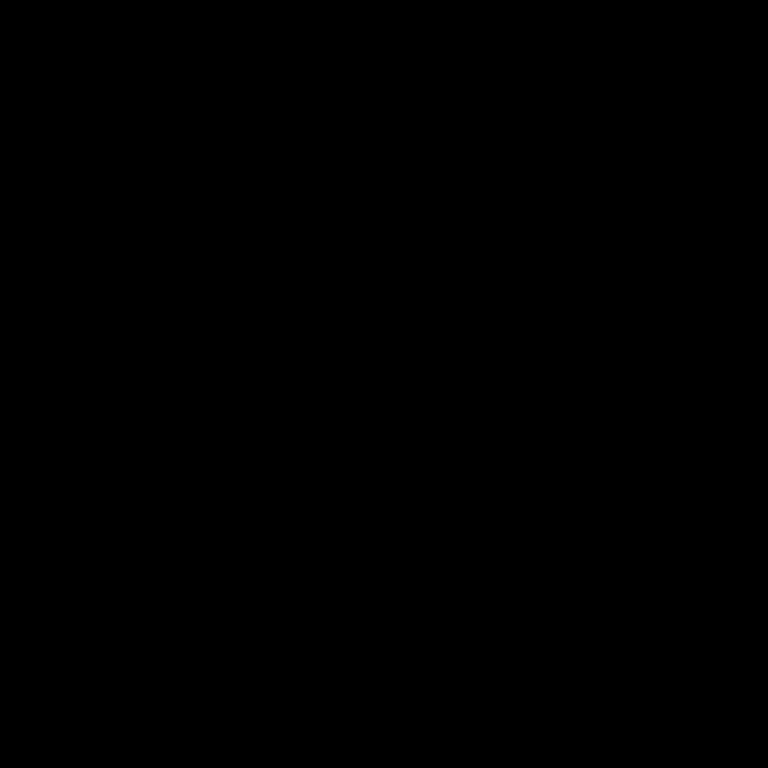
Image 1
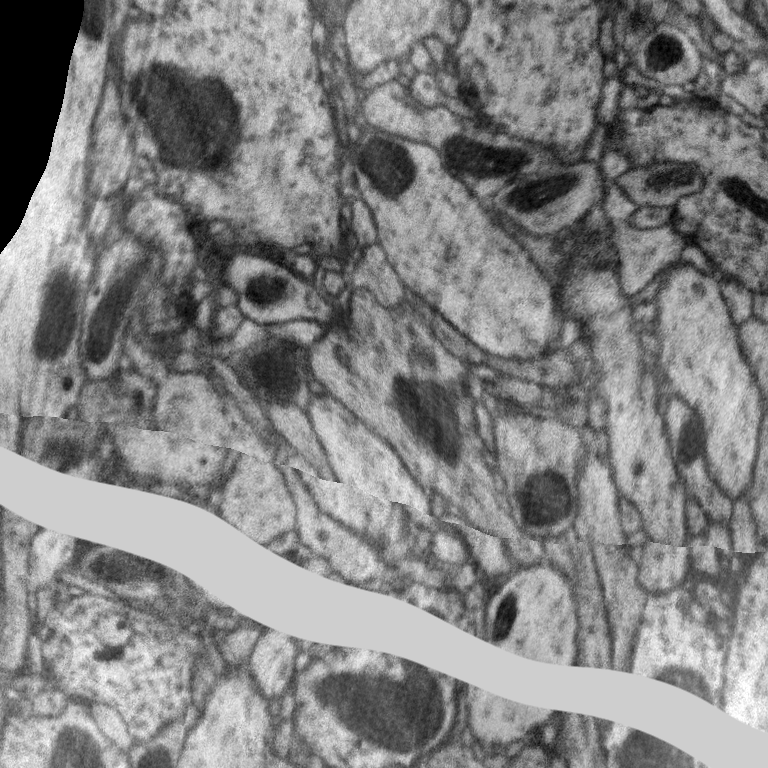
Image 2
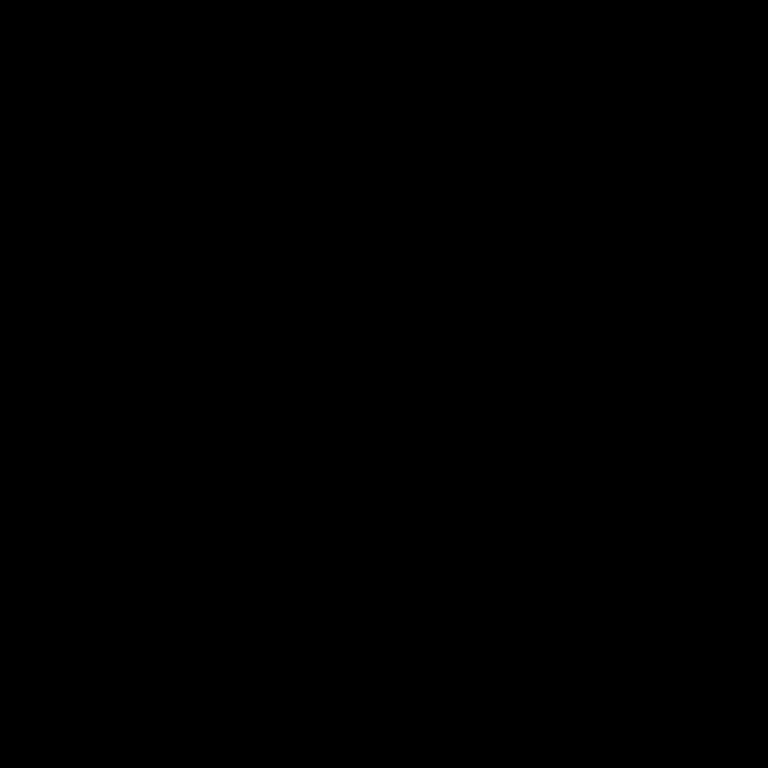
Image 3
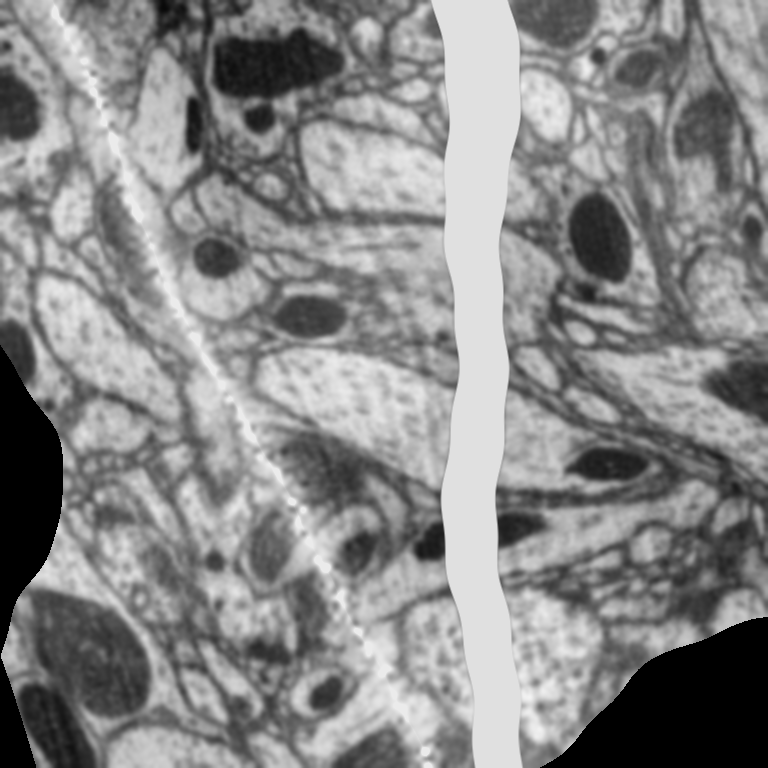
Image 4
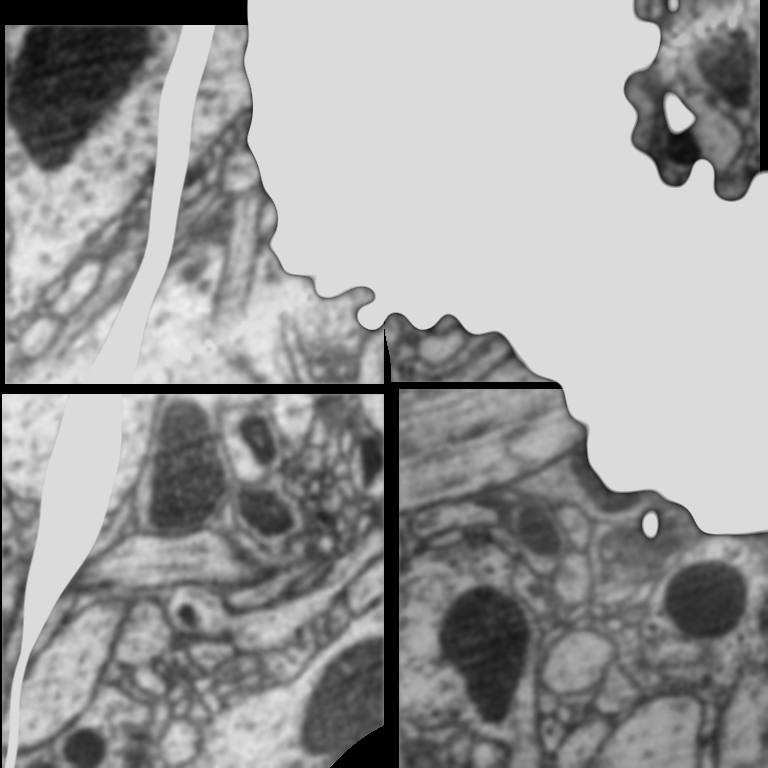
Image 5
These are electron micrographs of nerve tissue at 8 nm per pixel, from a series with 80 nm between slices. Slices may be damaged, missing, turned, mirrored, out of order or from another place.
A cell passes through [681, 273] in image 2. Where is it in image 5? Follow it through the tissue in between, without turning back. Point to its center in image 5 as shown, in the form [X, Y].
[59, 686]

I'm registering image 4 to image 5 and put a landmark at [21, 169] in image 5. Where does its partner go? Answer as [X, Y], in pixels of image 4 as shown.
[689, 365]

